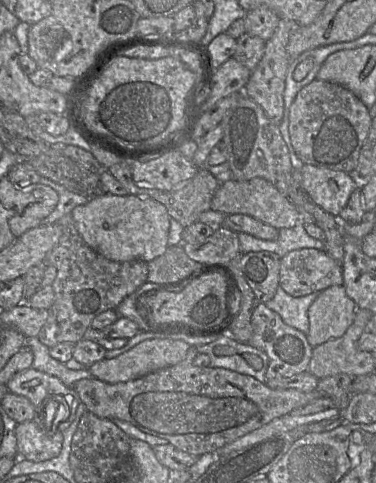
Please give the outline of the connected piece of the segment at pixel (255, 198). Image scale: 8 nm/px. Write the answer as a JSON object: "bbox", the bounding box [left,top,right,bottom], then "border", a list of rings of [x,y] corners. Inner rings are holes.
{"bbox":[210,177,302,229],"border":[[[259,177],[246,181],[232,179],[220,183],[212,198],[210,209],[225,215],[246,214],[277,229],[292,228],[302,222],[300,211],[292,201],[269,181]]]}

